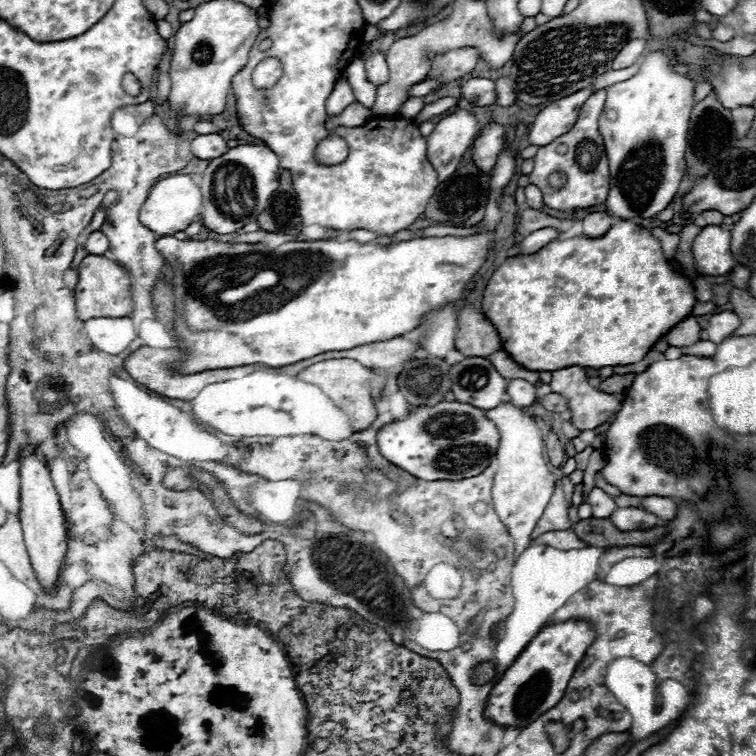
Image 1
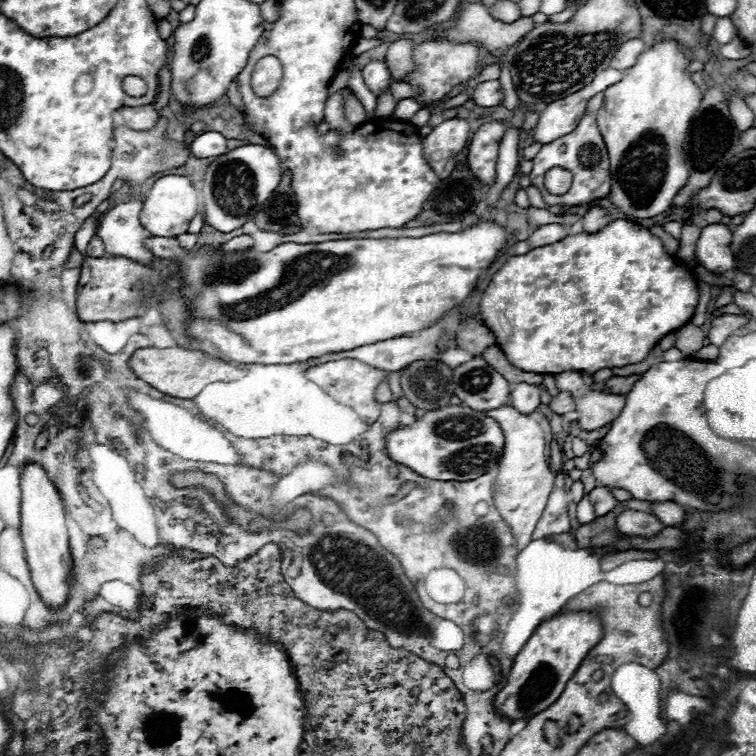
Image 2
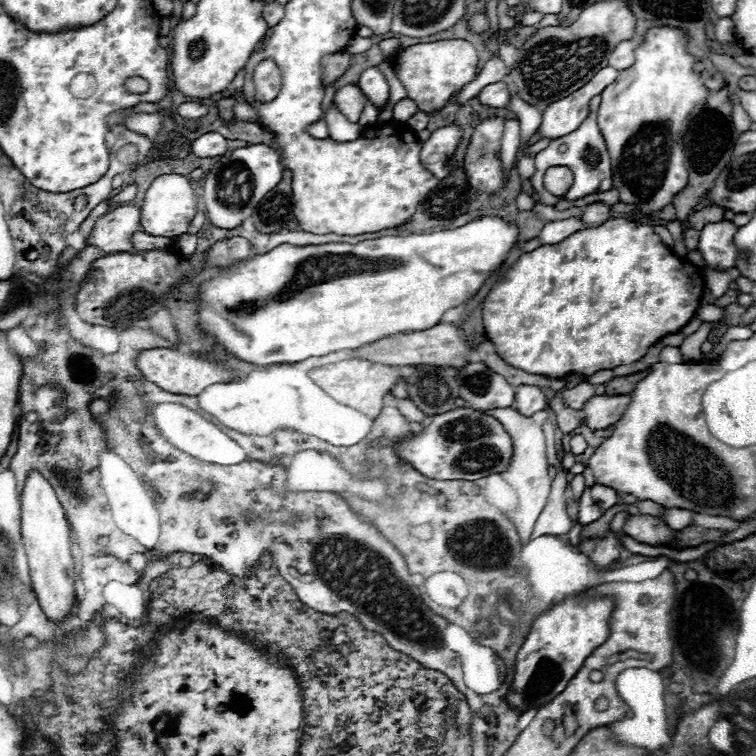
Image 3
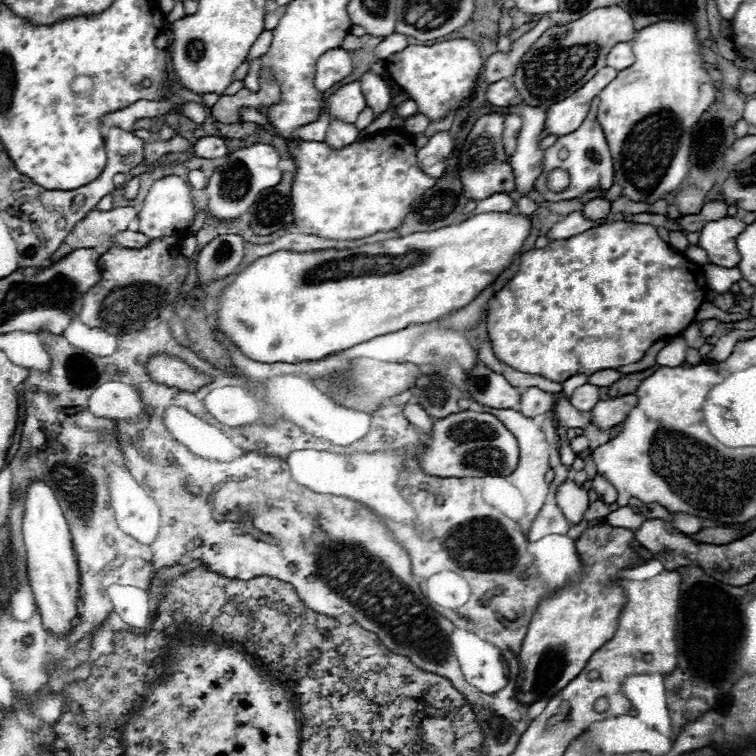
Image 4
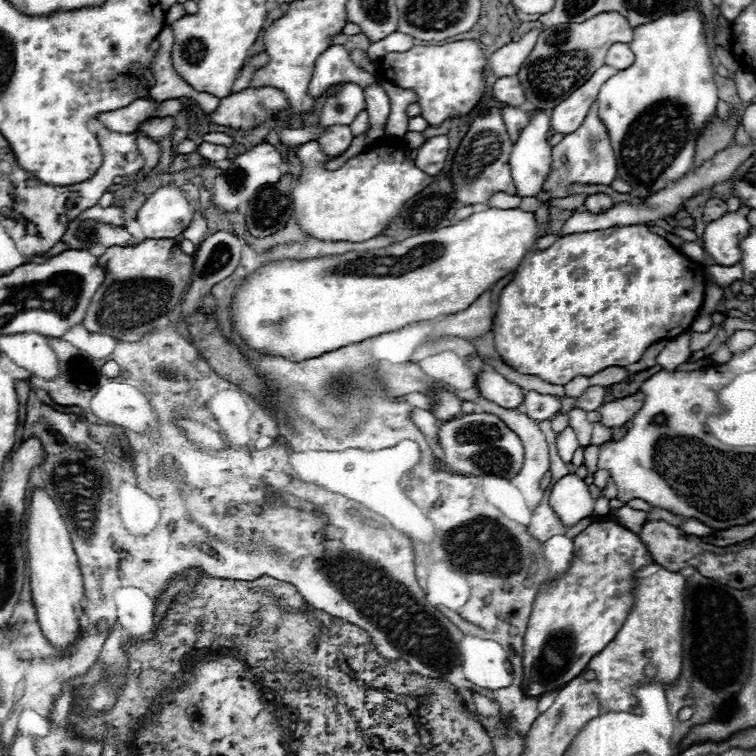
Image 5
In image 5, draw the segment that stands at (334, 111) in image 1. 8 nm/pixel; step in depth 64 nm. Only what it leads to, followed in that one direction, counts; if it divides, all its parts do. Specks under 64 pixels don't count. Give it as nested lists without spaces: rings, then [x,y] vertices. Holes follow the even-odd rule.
[[[330,126],[322,132],[322,136],[316,140],[322,148],[322,152],[330,158],[340,156],[352,142],[352,132],[348,126]]]

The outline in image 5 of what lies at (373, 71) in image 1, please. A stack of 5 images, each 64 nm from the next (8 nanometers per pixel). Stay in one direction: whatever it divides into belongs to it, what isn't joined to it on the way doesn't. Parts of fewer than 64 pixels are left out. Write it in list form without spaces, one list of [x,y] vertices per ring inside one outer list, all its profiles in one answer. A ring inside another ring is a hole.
[[[380,84],[368,86],[368,88],[364,90],[364,96],[366,96],[366,112],[368,112],[368,116],[370,116],[370,130],[368,130],[368,136],[366,136],[364,146],[370,148],[370,146],[376,144],[378,140],[386,138],[384,126],[386,126],[386,122],[388,122],[390,102],[388,102],[388,96],[386,96],[386,92],[382,90]]]

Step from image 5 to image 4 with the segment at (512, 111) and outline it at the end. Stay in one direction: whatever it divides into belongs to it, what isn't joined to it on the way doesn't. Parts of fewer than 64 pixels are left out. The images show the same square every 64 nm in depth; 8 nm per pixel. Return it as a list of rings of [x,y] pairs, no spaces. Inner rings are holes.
[[[508,114],[504,116],[504,148],[508,150],[508,156],[516,148],[516,138],[522,126],[522,118],[518,114]]]

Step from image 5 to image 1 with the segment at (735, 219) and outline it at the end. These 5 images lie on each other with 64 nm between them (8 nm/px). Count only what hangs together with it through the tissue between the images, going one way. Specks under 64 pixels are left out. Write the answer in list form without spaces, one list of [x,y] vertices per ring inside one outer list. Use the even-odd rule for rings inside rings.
[[[706,226],[692,244],[692,254],[698,272],[706,276],[724,276],[734,268],[730,252],[730,232],[722,226]]]

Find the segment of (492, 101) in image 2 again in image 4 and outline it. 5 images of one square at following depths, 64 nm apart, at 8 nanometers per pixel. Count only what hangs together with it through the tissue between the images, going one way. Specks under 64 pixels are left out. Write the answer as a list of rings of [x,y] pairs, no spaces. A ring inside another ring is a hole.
[[[498,80],[494,84],[488,86],[486,98],[494,104],[494,106],[516,106],[522,102],[516,86],[510,80]]]

